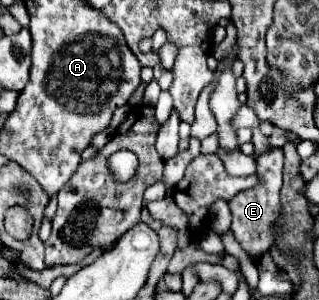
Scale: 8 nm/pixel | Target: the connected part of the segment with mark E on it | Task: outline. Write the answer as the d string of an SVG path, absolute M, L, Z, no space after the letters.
M275 148L269 154L259 156L257 160L257 174L261 178L261 182L249 190L239 192L231 202L231 214L233 214L233 224L231 224L231 232L235 236L235 240L241 244L241 248L251 254L253 258L257 258L259 254L267 252L275 240L273 232L271 232L271 224L277 222L279 212L281 212L281 204L279 204L279 190L281 190L281 170L283 170L283 150Z

